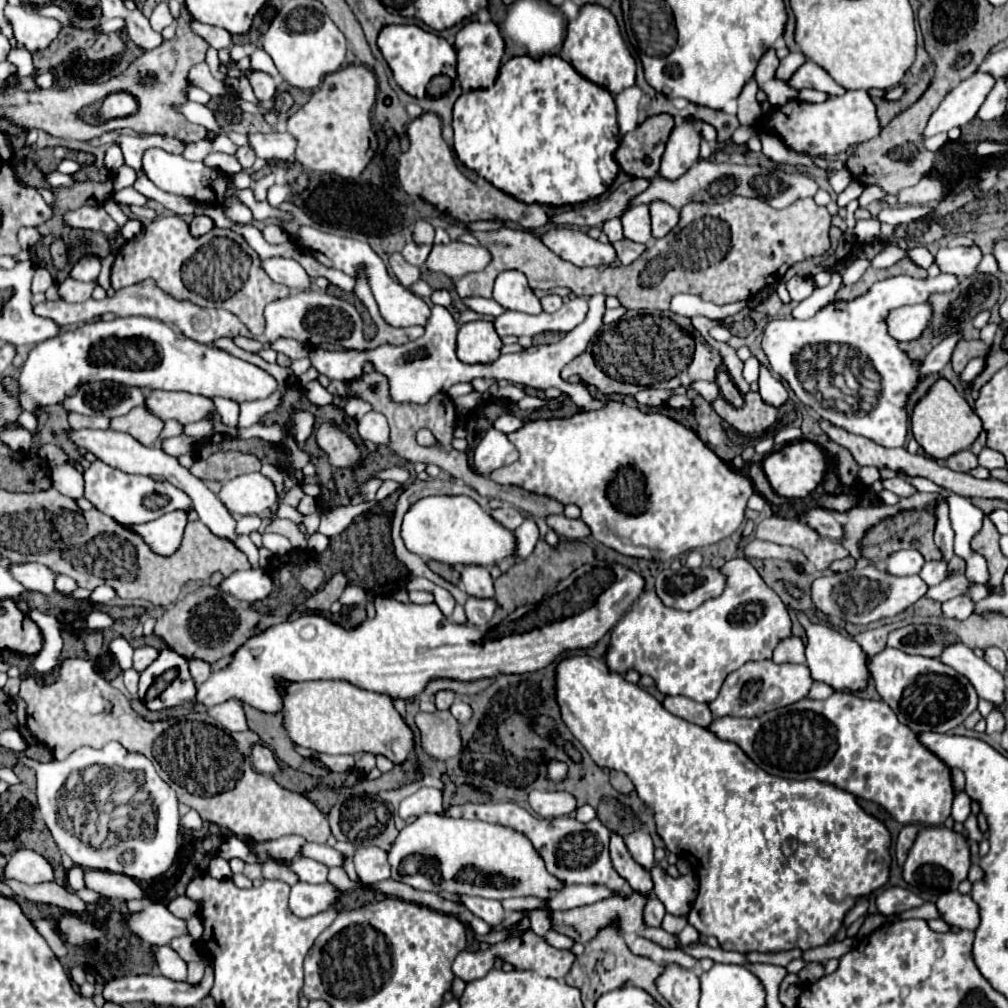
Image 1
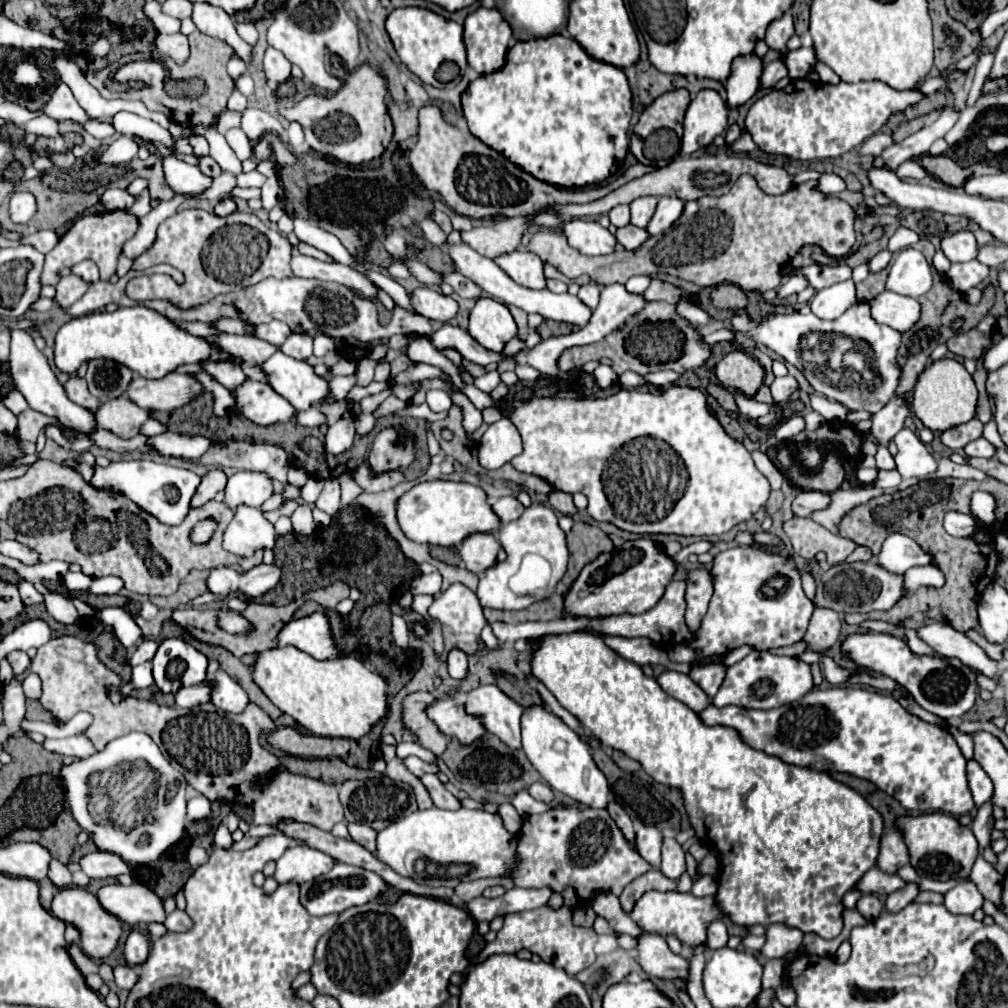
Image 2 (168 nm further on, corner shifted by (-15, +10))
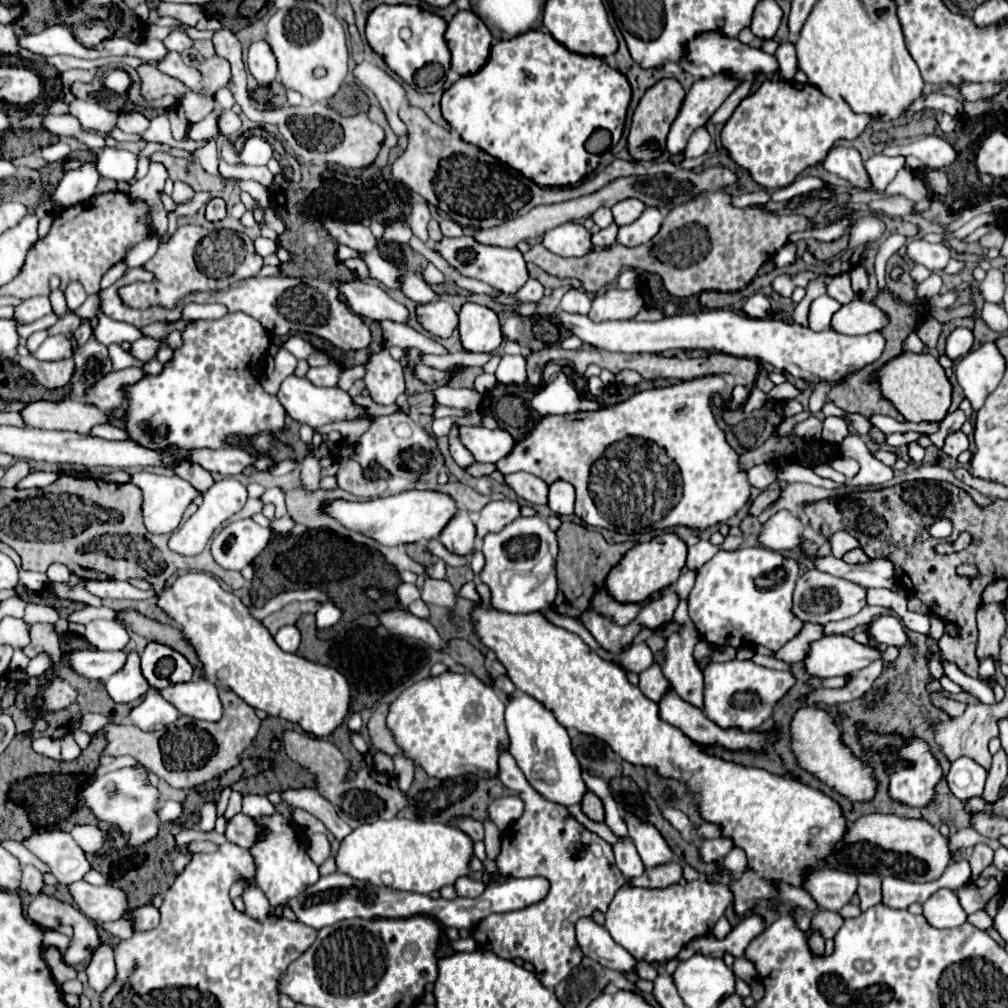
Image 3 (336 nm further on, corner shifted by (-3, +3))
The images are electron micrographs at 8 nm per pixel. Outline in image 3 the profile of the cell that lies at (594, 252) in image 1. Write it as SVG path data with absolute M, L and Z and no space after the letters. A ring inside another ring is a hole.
M568 222L568 224L560 224L552 230L548 230L542 238L542 244L558 254L558 256L584 256L590 248L590 232L578 224L578 222Z

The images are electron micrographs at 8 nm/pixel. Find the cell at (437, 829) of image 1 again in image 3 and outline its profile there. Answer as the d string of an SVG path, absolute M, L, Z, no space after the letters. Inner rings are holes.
M376 820L372 824L362 824L354 828L342 842L336 852L336 870L348 874L356 880L382 884L380 874L390 872L394 882L392 890L430 894L442 886L454 884L456 878L466 876L468 860L472 856L472 840L462 830L444 826L438 822L422 820Z

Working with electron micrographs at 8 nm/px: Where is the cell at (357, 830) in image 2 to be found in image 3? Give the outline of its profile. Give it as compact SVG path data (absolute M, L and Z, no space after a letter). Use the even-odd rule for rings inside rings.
M288 788L288 790L282 790L280 796L282 796L288 804L310 812L310 814L316 816L320 822L324 822L326 828L328 828L338 840L342 840L346 834L352 832L352 828L350 828L348 824L344 824L344 820L338 818L338 814L336 814L336 810L332 808L332 804L330 804L318 790L314 790L314 788L298 788L298 790Z

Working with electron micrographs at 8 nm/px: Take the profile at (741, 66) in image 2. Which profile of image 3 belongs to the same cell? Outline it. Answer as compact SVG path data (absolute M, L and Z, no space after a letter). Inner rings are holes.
M704 32L704 36L696 36L696 40L688 40L684 46L684 62L692 66L706 64L714 74L728 70L728 74L736 78L744 78L746 74L774 74L778 70L778 62L774 56L762 52L760 48L752 48L748 44L740 44L740 40L728 40L726 36L720 36L720 32Z

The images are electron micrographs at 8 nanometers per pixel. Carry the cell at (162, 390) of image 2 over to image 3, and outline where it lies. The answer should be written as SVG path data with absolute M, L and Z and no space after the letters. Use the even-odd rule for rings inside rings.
M140 366L112 370L112 372L108 372L108 376L102 376L96 384L92 384L92 388L88 388L88 392L84 392L84 402L94 404L102 412L110 412L124 402L124 394L122 394L120 386L134 384L142 376L144 376L144 372L140 370Z

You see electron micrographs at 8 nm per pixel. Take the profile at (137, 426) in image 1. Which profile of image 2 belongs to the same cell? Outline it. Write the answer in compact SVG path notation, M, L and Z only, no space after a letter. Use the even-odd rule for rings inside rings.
M118 397L118 399L108 399L102 403L98 409L96 421L98 427L122 437L122 439L132 439L140 433L140 427L150 419L150 409L140 409L138 405L132 405L128 397Z

